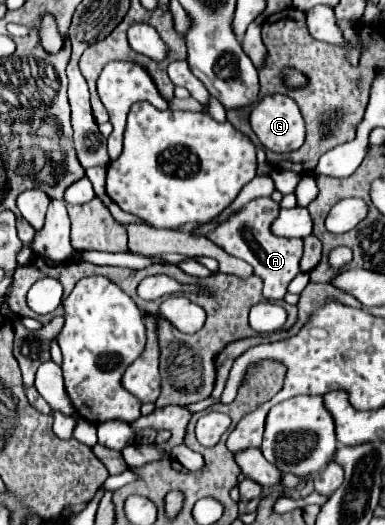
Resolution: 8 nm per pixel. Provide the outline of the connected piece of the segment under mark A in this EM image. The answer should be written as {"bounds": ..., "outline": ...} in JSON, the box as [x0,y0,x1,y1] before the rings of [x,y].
{"bounds":[207,198,303,300],"outline":[[[255,198],[245,208],[235,212],[227,222],[223,222],[213,234],[207,234],[219,248],[227,254],[245,260],[253,266],[253,274],[257,274],[265,286],[263,296],[267,300],[279,300],[287,292],[287,284],[299,274],[299,260],[303,254],[303,240],[301,238],[277,238],[271,234],[269,226],[273,218],[279,214],[279,204],[271,198]]]}

